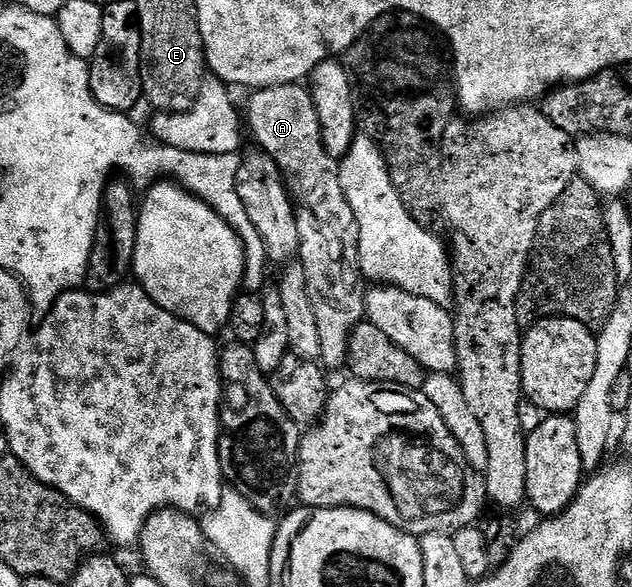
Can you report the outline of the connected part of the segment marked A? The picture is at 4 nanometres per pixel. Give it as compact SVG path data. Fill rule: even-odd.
M297 83L295 85L275 85L274 87L266 87L265 89L255 90L251 94L252 97L248 101L248 117L246 113L246 125L252 128L252 133L256 136L256 141L261 150L270 155L270 159L276 161L276 165L280 168L280 174L284 177L284 184L288 186L290 200L296 211L296 223L298 225L298 239L300 240L300 251L298 254L298 263L306 271L306 291L310 295L310 307L314 309L314 319L318 325L318 339L320 340L320 356L318 358L319 364L325 370L331 371L345 364L348 359L348 340L354 331L354 327L359 325L361 321L365 320L366 314L364 311L364 298L366 296L365 290L360 290L360 281L362 282L362 274L360 271L360 263L356 248L358 247L358 227L356 226L357 214L350 207L350 203L346 199L346 195L342 191L342 183L340 182L340 166L338 161L331 158L326 153L323 147L322 135L319 129L318 111L315 110L314 99L311 97L309 90L303 84Z

